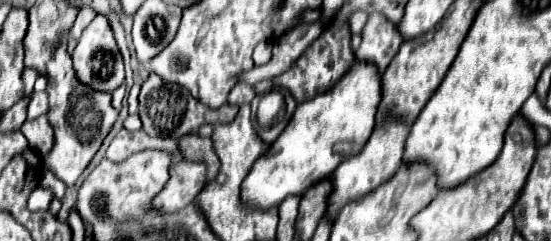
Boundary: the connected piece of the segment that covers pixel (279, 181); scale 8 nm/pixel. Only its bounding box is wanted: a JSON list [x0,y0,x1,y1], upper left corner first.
[242,62,380,210]

